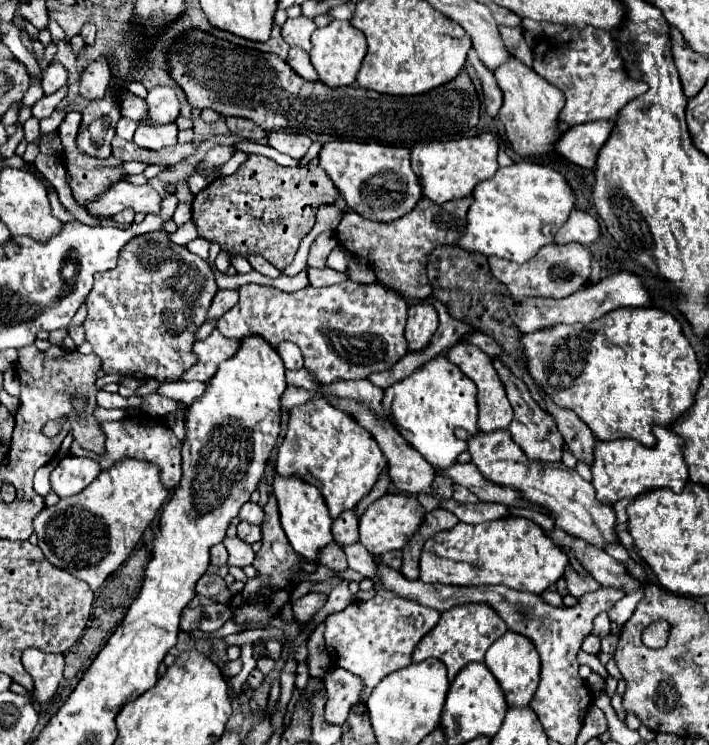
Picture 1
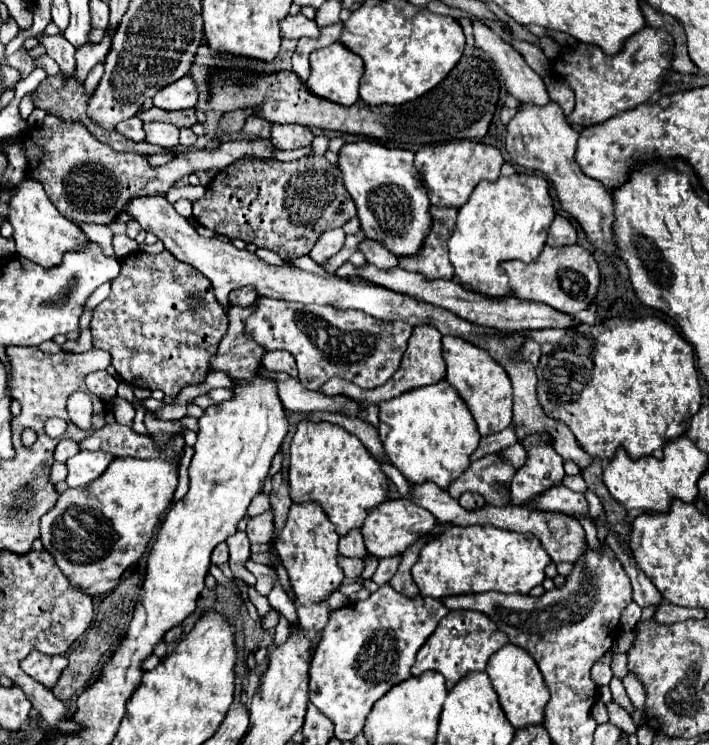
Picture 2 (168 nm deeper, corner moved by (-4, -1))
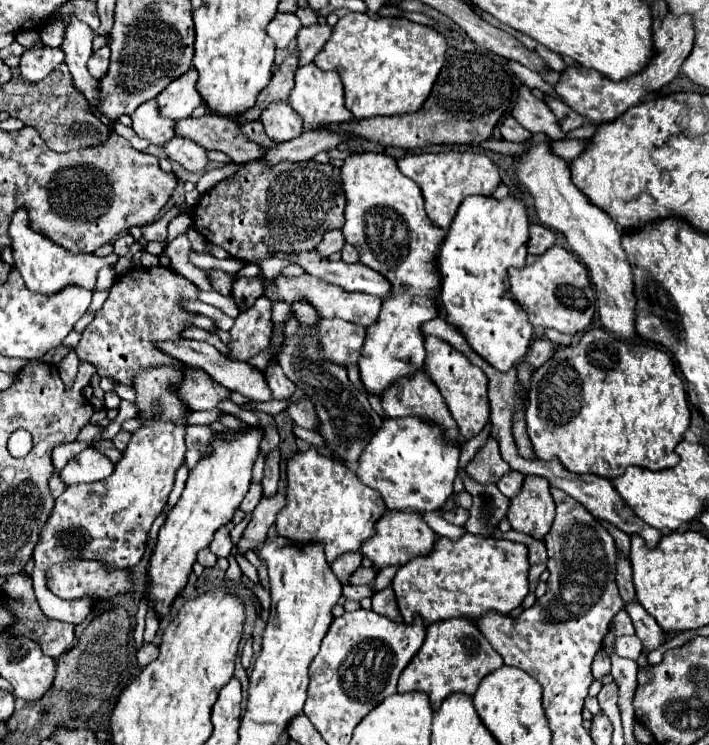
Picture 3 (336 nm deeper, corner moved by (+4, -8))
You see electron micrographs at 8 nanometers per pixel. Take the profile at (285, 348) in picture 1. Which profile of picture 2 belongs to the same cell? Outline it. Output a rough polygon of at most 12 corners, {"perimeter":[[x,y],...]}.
{"perimeter":[[284,350],[266,352],[262,366],[270,372],[298,376],[296,360]]}

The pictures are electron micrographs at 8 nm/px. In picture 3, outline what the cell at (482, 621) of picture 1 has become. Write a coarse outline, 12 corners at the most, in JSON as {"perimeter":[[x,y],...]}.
{"perimeter":[[470,619],[426,629],[398,679],[432,711],[474,695],[502,657]]}

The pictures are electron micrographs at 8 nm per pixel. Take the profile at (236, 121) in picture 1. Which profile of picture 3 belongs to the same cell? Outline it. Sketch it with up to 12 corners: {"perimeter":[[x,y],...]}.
{"perimeter":[[246,121],[240,125],[244,135],[264,147],[278,143],[268,139],[260,121]]}

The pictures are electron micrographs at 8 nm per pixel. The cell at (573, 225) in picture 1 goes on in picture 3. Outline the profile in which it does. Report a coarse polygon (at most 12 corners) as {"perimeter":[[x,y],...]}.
{"perimeter":[[530,225],[528,253],[542,255],[556,243],[544,225]]}

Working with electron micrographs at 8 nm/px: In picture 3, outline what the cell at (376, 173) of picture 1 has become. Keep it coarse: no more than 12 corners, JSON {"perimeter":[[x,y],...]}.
{"perimeter":[[382,153],[342,167],[346,241],[392,293],[360,351],[382,395],[426,359],[446,231]]}

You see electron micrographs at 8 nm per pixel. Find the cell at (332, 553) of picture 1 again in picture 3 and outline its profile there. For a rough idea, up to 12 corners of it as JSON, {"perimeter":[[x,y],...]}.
{"perimeter":[[358,567],[354,585],[370,585],[378,575],[376,567]]}

